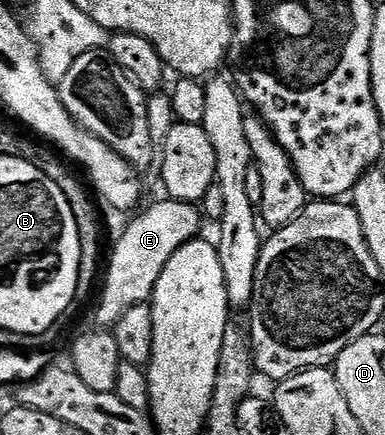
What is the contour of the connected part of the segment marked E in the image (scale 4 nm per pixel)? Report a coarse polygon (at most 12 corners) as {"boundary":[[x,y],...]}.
{"boundary":[[163,199],[125,226],[95,305],[108,330],[148,304],[202,212]]}

